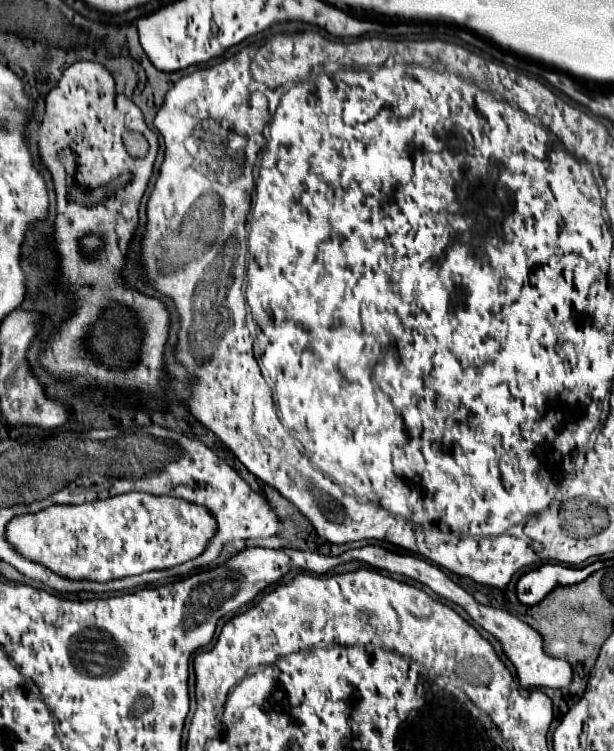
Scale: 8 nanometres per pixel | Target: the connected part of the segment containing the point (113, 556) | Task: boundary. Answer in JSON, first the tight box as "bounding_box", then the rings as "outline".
{"bounding_box":[5,492,217,582],"outline":[[[127,492],[107,500],[79,504],[79,506],[49,506],[35,514],[15,516],[5,526],[5,540],[27,560],[37,562],[53,574],[69,580],[109,582],[115,578],[137,576],[149,570],[163,570],[187,560],[193,560],[205,552],[213,536],[217,534],[215,516],[201,504],[187,502],[173,496],[153,496],[147,492]]]}

